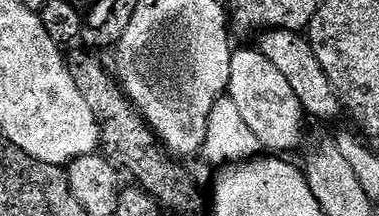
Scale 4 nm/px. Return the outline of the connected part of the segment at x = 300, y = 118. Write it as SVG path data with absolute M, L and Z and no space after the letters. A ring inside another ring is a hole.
M239 48L234 51L226 93L234 101L243 121L259 139L262 149L273 154L285 154L302 142L307 115L299 98L284 79L283 72L277 71L275 64L258 49Z

